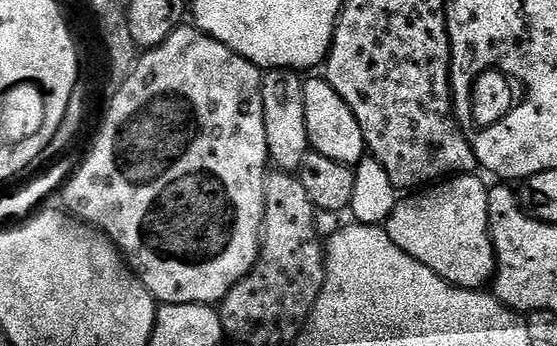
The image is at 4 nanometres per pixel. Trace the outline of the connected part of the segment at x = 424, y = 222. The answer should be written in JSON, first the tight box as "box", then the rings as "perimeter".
{"box":[387,174,497,291],"perimeter":[[[462,174],[442,181],[440,184],[430,185],[420,192],[410,193],[396,203],[393,214],[387,221],[391,240],[400,250],[434,270],[440,278],[450,282],[452,286],[459,286],[462,290],[480,291],[490,285],[497,269],[493,235],[489,232],[489,192],[490,187],[484,186],[477,176]]]}

